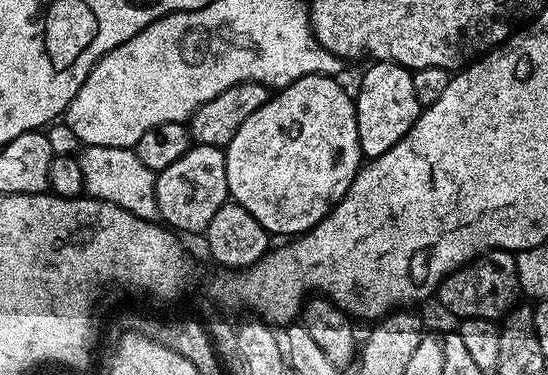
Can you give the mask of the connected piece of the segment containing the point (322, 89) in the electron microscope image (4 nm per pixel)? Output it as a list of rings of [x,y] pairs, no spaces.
[[[307,76],[306,78],[298,78],[298,82],[290,82],[290,86],[286,86],[279,89],[275,94],[269,95],[266,106],[261,106],[259,110],[254,110],[254,114],[250,114],[250,118],[246,118],[246,122],[242,122],[242,126],[238,129],[238,134],[234,134],[234,138],[226,145],[224,157],[226,158],[228,195],[235,203],[241,204],[246,210],[250,210],[250,214],[254,214],[254,218],[258,218],[260,225],[270,234],[276,235],[277,232],[278,235],[284,236],[280,238],[295,238],[310,231],[327,212],[332,211],[334,205],[344,197],[346,190],[350,190],[356,173],[362,167],[356,106],[350,92],[347,92],[339,84],[340,82],[339,79],[330,76]]]

